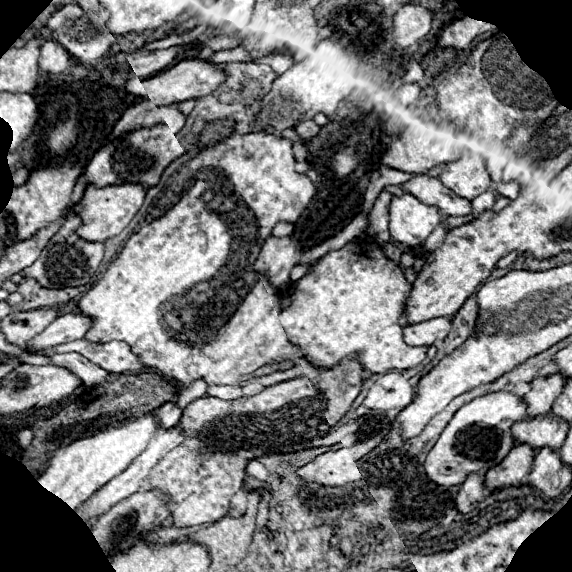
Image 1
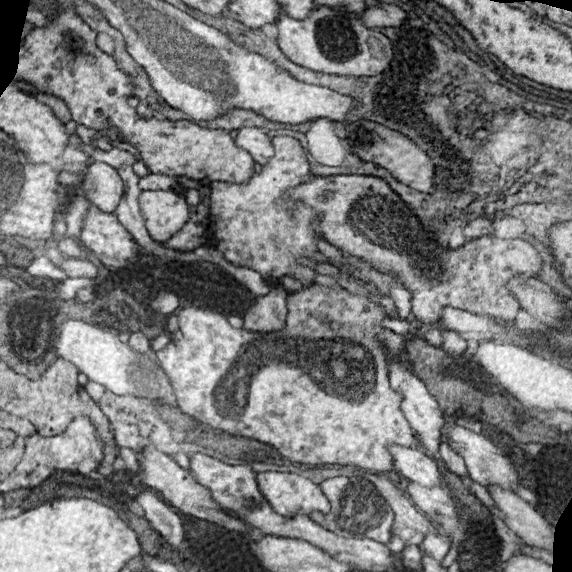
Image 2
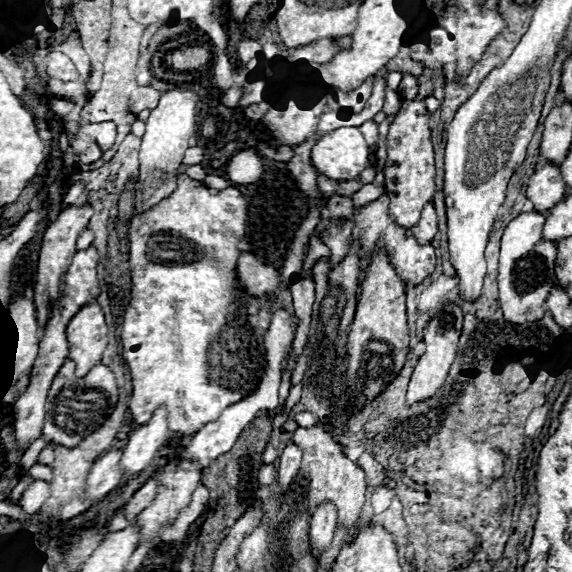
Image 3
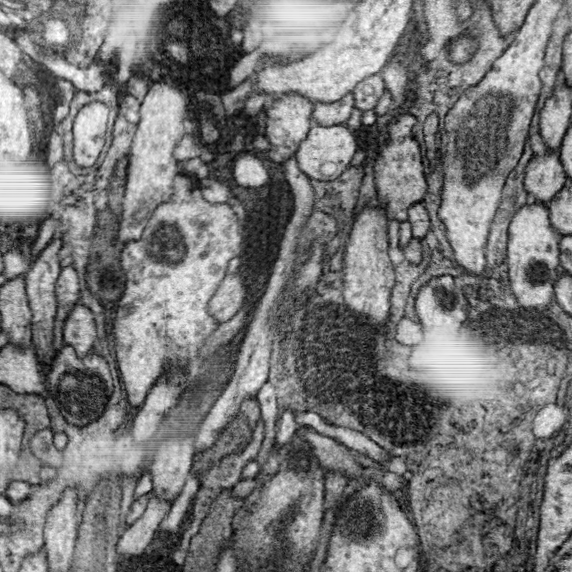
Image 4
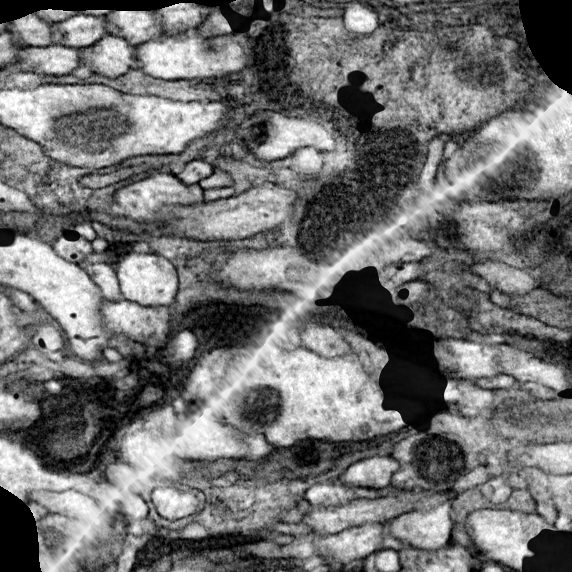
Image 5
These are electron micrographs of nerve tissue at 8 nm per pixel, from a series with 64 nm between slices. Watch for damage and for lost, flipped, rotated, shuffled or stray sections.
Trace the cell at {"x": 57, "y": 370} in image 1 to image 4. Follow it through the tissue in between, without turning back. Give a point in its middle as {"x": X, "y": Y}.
{"x": 173, "y": 459}

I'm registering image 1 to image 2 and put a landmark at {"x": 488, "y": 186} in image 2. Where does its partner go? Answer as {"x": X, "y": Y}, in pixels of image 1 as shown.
{"x": 283, "y": 511}

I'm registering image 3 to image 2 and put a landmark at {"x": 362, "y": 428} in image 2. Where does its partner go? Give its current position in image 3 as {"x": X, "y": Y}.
{"x": 177, "y": 391}

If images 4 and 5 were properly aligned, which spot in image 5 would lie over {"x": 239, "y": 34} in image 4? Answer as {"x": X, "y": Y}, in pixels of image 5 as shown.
{"x": 50, "y": 383}

